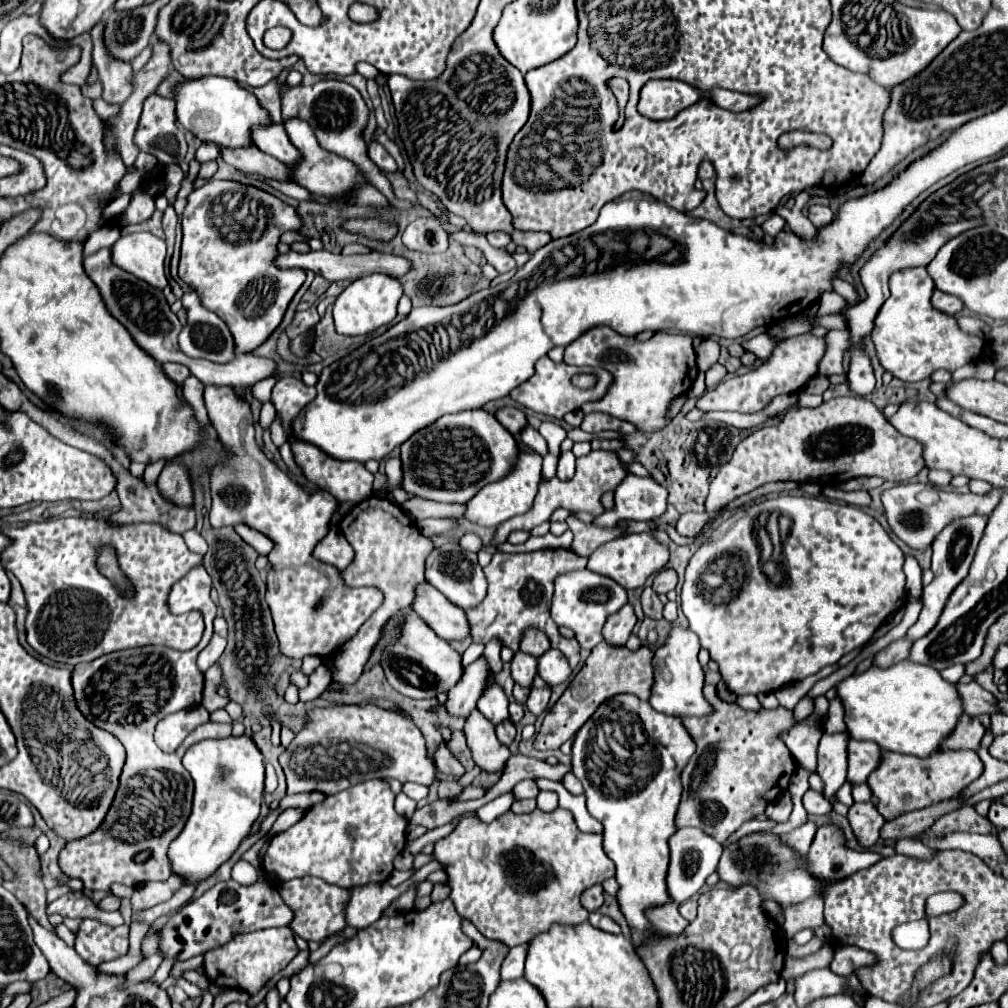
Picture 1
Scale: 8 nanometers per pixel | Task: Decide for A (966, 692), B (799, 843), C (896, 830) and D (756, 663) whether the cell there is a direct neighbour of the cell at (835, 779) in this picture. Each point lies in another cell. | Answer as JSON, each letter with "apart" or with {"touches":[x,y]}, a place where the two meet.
{"A":"apart","B":"apart","C":"apart","D":"apart"}

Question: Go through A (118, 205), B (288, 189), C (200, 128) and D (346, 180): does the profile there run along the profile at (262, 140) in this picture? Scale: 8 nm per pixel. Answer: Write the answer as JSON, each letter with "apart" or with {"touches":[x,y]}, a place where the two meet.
{"A":"apart","B":"apart","C":{"touches":[254,125]},"D":{"touches":[292,144]}}

